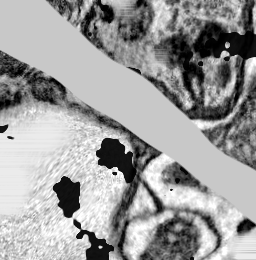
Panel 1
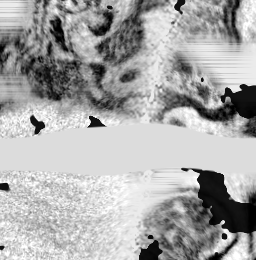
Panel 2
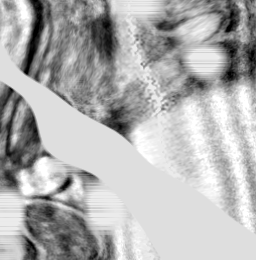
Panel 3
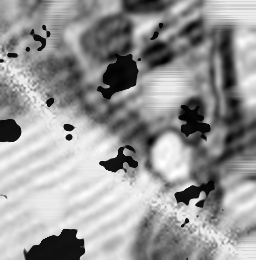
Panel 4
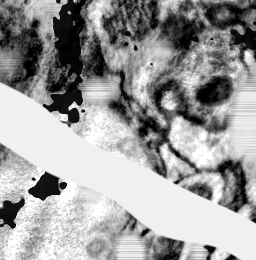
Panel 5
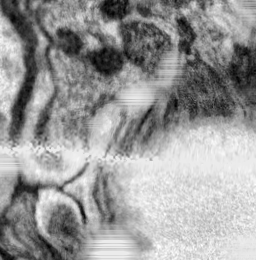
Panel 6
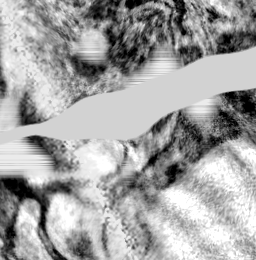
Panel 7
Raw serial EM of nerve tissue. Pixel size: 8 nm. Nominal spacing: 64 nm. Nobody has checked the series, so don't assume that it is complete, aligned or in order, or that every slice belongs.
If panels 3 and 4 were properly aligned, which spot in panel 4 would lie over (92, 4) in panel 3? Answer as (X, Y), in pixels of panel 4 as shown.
(172, 34)

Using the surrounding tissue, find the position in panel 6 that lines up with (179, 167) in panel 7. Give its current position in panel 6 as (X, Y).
(173, 125)

